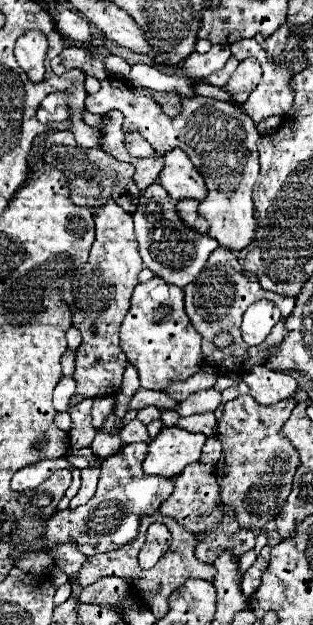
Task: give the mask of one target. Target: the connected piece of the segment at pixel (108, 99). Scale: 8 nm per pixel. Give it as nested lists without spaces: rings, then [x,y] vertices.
[[[105,79],[95,95],[85,101],[87,111],[103,115],[103,111],[117,109],[125,115],[123,129],[139,129],[139,133],[149,141],[149,145],[159,153],[167,153],[175,147],[183,149],[197,171],[203,175],[207,185],[207,197],[199,203],[199,213],[211,223],[209,235],[219,241],[221,247],[241,251],[247,247],[255,235],[255,211],[251,191],[259,175],[259,153],[253,119],[247,119],[239,105],[217,101],[201,95],[191,95],[191,99],[181,97],[181,113],[169,117],[163,107],[149,93],[135,93],[127,81]]]

